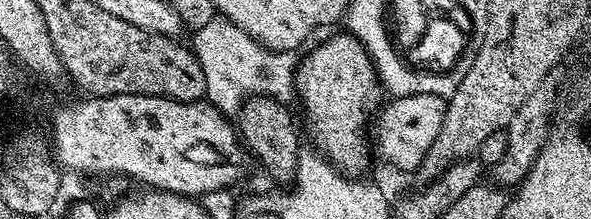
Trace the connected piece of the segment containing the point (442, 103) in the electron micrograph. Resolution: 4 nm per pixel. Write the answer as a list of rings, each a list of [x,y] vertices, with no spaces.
[[[409,95],[388,100],[373,117],[374,152],[376,149],[381,160],[399,169],[418,170],[421,159],[433,147],[433,139],[437,139],[437,131],[441,131],[446,110],[446,100],[437,95]]]

